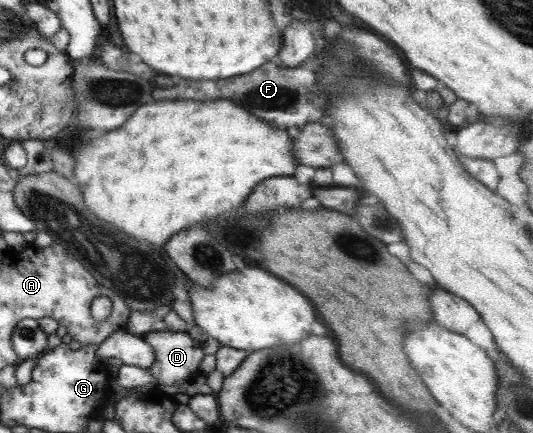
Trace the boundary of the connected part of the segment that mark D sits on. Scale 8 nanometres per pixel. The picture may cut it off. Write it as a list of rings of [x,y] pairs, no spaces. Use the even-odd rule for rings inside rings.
[[[168,330],[152,331],[142,336],[143,340],[154,350],[154,363],[149,367],[155,383],[178,386],[195,379],[198,365],[203,357],[202,343],[191,339],[187,332],[172,332]]]

